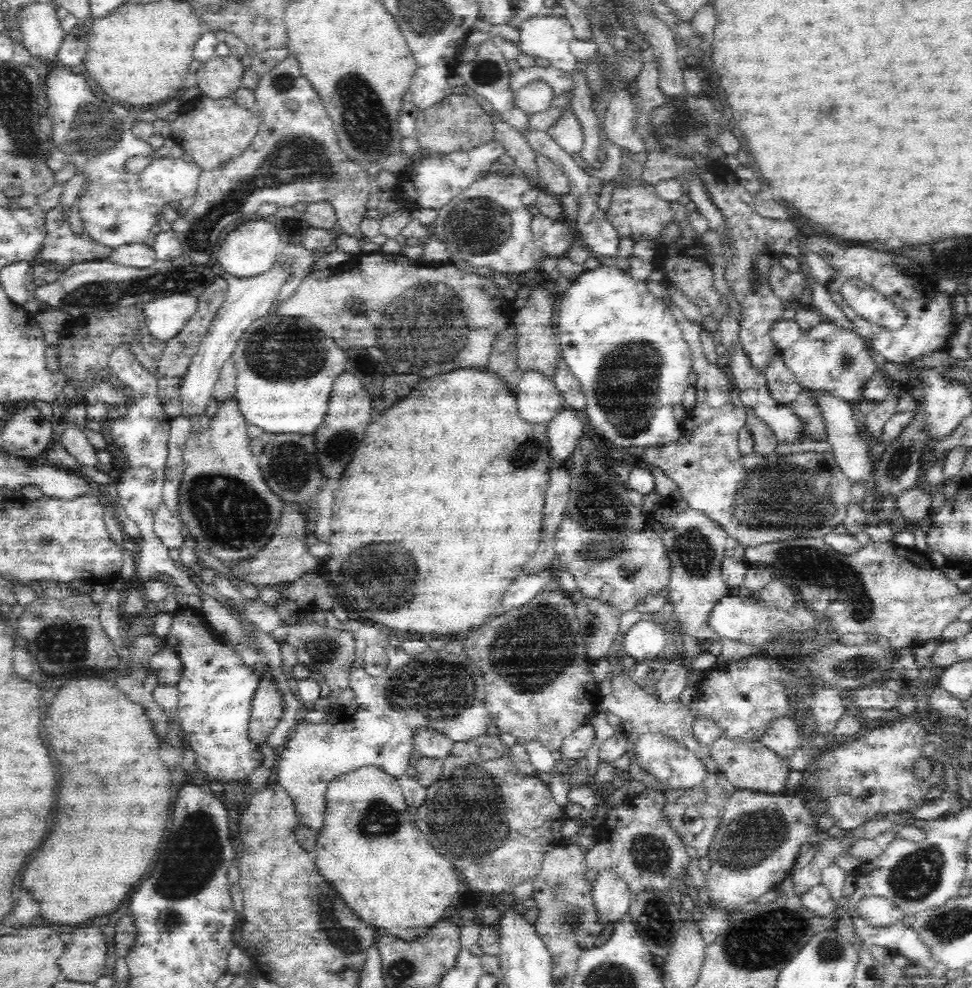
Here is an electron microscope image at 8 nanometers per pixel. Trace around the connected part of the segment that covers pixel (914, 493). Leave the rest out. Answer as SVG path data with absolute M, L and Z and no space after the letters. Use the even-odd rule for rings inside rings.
M919 487L902 490L896 494L895 508L903 524L915 524L931 514L931 494Z

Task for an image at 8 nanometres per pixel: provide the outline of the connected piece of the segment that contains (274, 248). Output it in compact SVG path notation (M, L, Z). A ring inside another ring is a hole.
M254 218L239 224L230 231L224 240L218 243L215 250L214 262L216 268L228 272L238 278L251 278L270 272L276 265L279 253L284 244L276 226L272 222L266 222L262 218Z

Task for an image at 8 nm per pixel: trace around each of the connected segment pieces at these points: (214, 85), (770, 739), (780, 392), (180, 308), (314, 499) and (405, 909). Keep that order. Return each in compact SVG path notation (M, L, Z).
M229 53L228 56L214 54L202 62L197 75L197 86L201 94L220 99L232 96L243 85L245 68L242 62Z
M786 714L774 716L768 722L768 726L766 726L766 730L764 730L760 739L768 749L789 760L798 748L798 723L796 723L796 718Z
M776 356L772 364L765 370L767 385L771 397L779 404L790 406L803 391L795 374L790 370L781 356Z
M172 293L144 304L142 312L152 336L168 342L178 335L197 308L196 297Z
M265 433L263 435L264 448L260 455L256 456L261 473L263 474L266 485L276 497L278 497L284 505L292 505L298 509L298 513L304 517L304 543L310 555L317 560L325 559L328 554L316 552L316 544L318 539L315 537L315 528L320 516L320 501L318 500L320 492L324 490L324 486L328 484L328 478L324 476L323 468L320 468L319 458L316 458L316 441L314 434L272 434Z
M364 766L363 768L336 778L336 781L333 781L331 785L328 786L327 798L328 810L326 820L324 820L322 832L318 834L315 846L315 850L318 853L318 858L316 858L316 870L320 872L320 876L322 876L332 888L336 888L335 892L340 896L340 900L342 900L341 903L344 904L347 909L350 908L350 912L352 912L354 916L358 916L358 919L362 920L362 922L374 926L376 932L378 932L378 936L392 935L404 942L420 940L431 926L443 920L442 918L444 912L446 912L446 908L450 909L450 906L455 905L452 904L450 898L454 898L454 894L459 890L459 883L462 881L460 875L456 872L455 866L451 862L448 862L440 852L436 852L436 848L418 832L418 828L413 820L412 809L405 803L399 782L392 776L379 770L376 766Z

